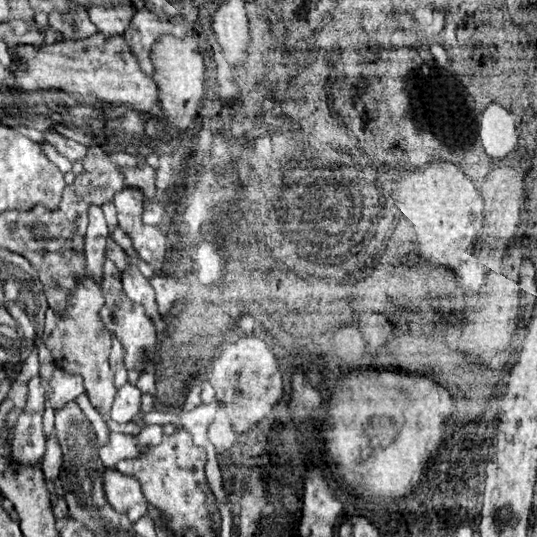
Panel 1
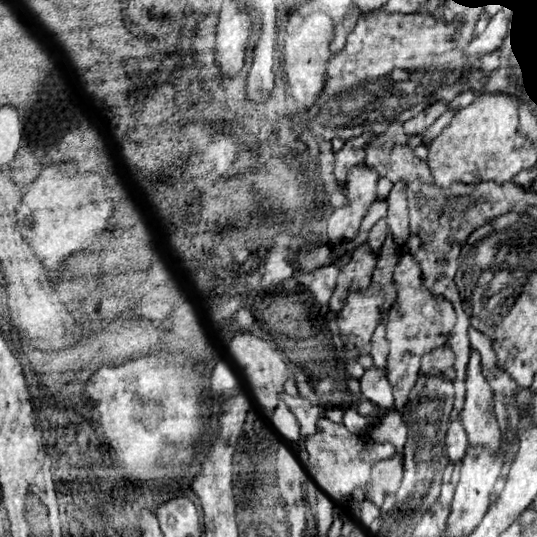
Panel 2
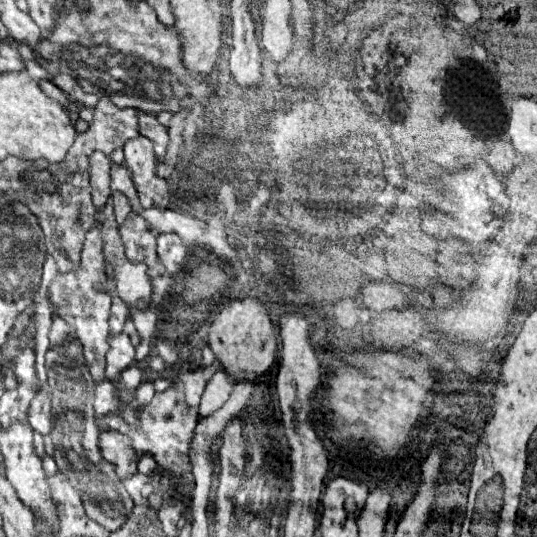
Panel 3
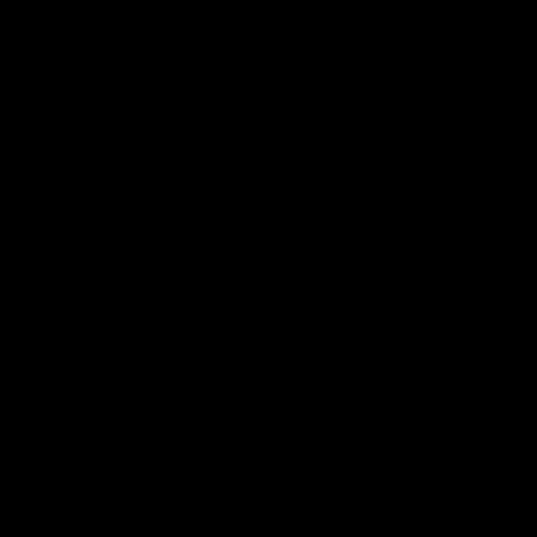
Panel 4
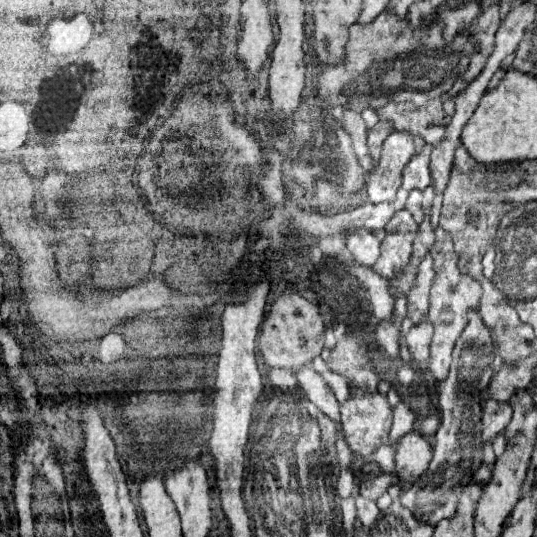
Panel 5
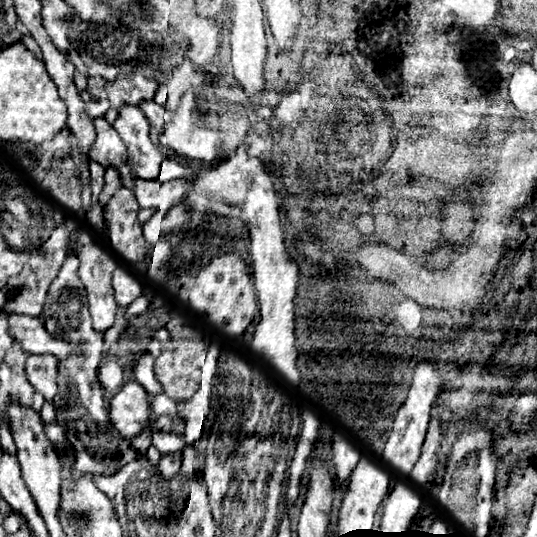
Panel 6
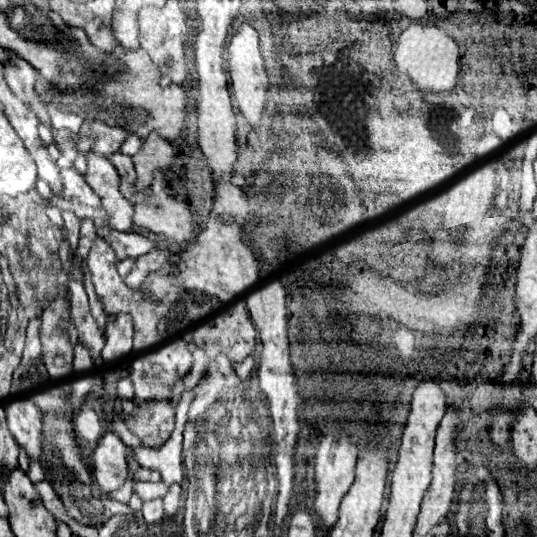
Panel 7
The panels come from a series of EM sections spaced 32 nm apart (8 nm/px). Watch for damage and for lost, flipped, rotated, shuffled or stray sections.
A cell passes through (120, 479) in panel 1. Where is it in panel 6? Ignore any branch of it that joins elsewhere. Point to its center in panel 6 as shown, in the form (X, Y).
(130, 410)

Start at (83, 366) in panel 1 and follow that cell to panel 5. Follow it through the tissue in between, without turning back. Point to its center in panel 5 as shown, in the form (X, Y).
(452, 293)

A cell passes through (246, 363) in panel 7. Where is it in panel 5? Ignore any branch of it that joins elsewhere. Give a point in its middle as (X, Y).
(280, 378)

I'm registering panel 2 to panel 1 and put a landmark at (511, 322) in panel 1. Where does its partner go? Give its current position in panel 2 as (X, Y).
(16, 314)

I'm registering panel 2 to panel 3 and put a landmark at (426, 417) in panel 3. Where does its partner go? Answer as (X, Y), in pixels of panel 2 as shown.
(100, 430)

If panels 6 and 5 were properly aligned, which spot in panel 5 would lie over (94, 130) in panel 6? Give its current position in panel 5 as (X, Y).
(433, 152)

